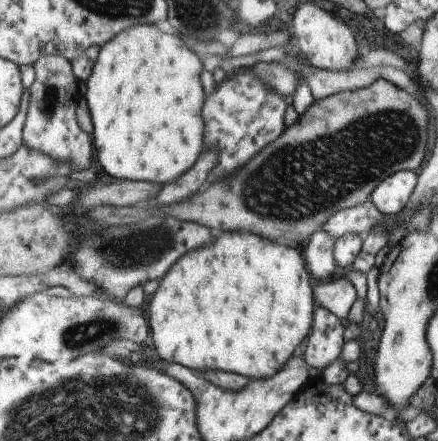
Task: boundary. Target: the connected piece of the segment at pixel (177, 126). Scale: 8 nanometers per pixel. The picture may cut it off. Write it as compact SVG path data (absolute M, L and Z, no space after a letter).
M153 24L131 26L119 32L99 48L99 56L91 74L84 82L83 97L93 124L93 146L103 173L123 181L159 182L167 184L195 165L202 154L201 116L199 110L204 93L199 84L201 62L197 56L171 32L161 32Z

